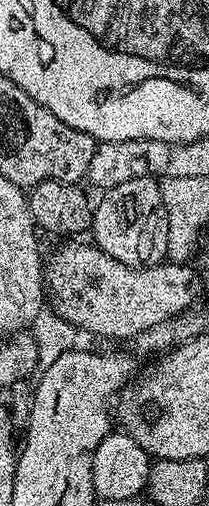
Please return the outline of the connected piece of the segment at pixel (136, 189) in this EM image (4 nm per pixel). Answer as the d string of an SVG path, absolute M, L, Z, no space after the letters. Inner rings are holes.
M143 176L122 182L122 186L101 196L104 197L100 205L97 203L92 213L91 231L96 232L96 247L131 268L161 263L168 254L168 234L164 230L152 232L152 224L163 225L168 218L161 185L151 176Z

